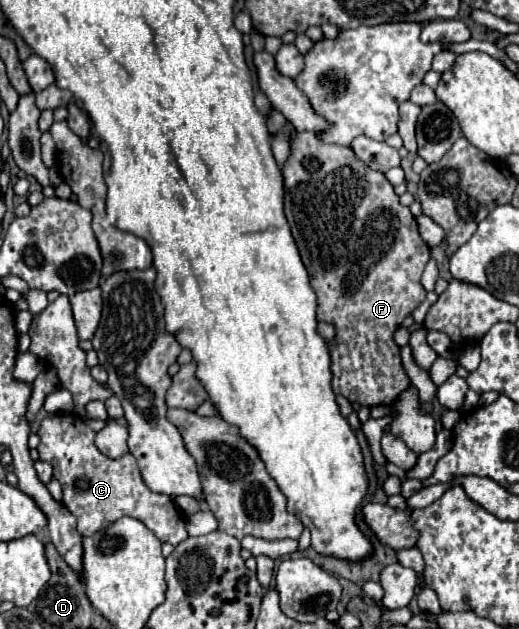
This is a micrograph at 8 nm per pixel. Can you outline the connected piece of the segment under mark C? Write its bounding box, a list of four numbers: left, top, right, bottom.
[39,414,189,546]

